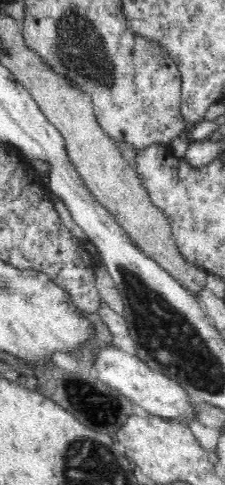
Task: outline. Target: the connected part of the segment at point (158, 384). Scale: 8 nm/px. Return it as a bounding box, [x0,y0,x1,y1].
[94,346,194,422]

